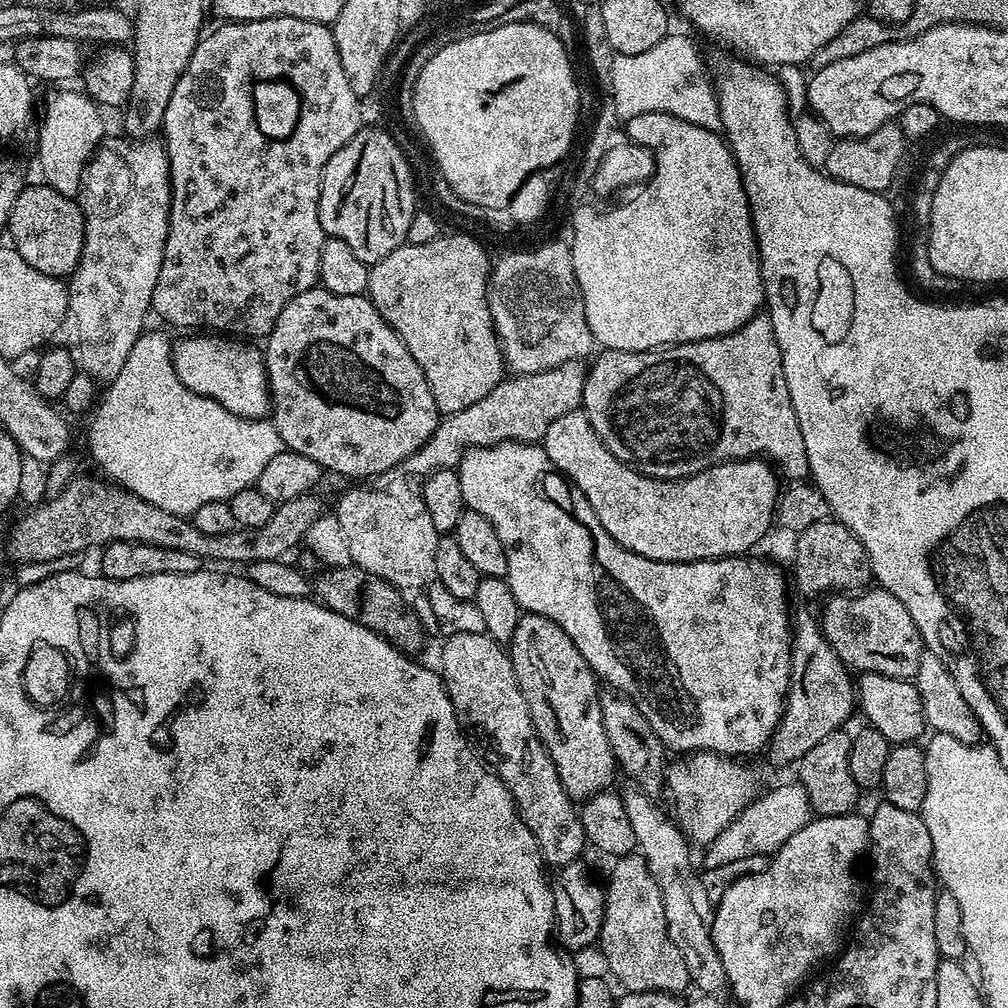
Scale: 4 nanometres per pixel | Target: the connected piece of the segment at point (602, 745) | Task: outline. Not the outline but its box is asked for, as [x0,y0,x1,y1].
[508,613,618,802]

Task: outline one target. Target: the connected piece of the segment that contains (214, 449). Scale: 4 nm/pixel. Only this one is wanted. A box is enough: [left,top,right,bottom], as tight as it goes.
[88,330,285,518]

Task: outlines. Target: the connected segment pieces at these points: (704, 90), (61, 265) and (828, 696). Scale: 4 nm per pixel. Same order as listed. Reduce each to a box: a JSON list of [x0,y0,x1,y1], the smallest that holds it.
[[610,34,722,132],[7,182,84,278],[766,609,858,764]]

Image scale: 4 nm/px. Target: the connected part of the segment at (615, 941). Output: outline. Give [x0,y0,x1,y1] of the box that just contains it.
[598,854,690,994]

